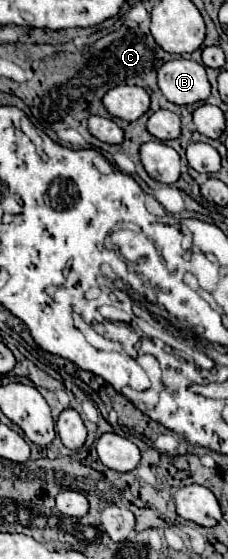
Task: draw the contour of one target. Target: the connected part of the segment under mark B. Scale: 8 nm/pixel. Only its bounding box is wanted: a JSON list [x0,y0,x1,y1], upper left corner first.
[157,59,211,105]

